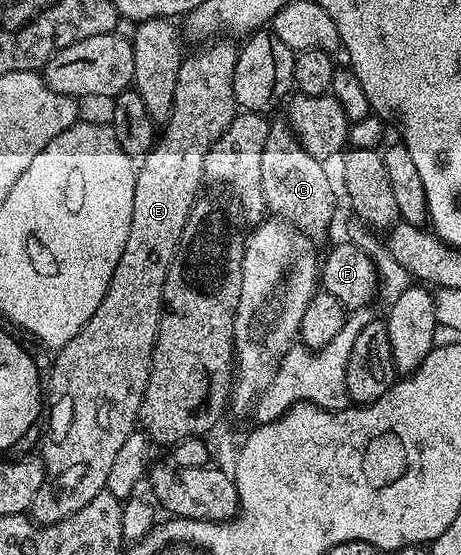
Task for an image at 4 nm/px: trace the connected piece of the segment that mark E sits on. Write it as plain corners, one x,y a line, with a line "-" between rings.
219,38
214,42
204,43
202,46
196,47
199,49
192,56
190,54
184,55
183,63
180,64
179,73
177,74
177,90
173,94
173,110
169,114
167,121
162,125
155,145
141,157
137,164
135,189
133,190
133,218
129,222
129,238
125,238
125,250
121,250
121,258
117,262
117,270
113,270
113,278
105,290
105,298
101,298
101,306
97,306
93,318
89,318
89,322
85,322
85,326
81,326
79,333
63,348
54,353
55,365
51,368
51,384
49,380
49,407
45,412
45,420
47,416
47,437
44,438
43,449
41,449
47,477
44,478
41,490
38,490
37,496
33,498
29,509
31,519
40,526
56,524
73,514
77,514
81,510
81,506
93,502
93,498
97,498
97,494
104,492
109,478
109,470
113,466
117,453
121,451
121,445
124,444
125,438
129,438
131,432
136,431
139,407
143,401
145,386
149,382
149,370
151,369
151,359
155,349
155,339
159,333
159,320
163,317
165,311
163,302
165,278
169,274
169,266
173,262
175,251
179,248
179,239
185,230
185,222
195,208
195,201
200,199
201,192
199,192
199,187
203,184
203,175
208,171
205,166
205,158
209,154
211,147
221,138
221,134
225,134
225,130
231,125
233,118
237,114
235,95
233,94
233,70
239,57
239,48
236,45
231,45
227,40
230,39

